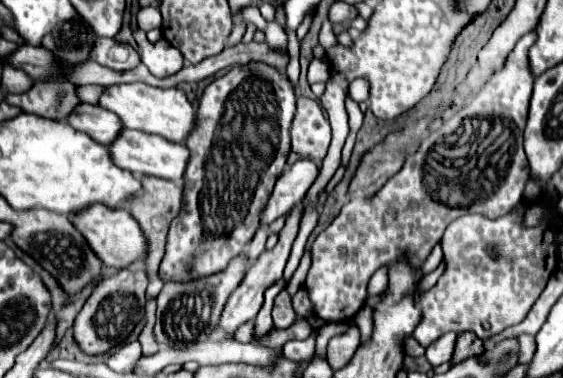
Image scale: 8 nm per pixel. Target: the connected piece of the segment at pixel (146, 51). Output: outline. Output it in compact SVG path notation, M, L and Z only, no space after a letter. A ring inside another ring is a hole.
M134 29L132 35L138 43L142 63L150 69L152 75L168 77L178 73L184 67L182 53L176 47L172 47L166 39L160 39L158 43L150 43L142 29Z

